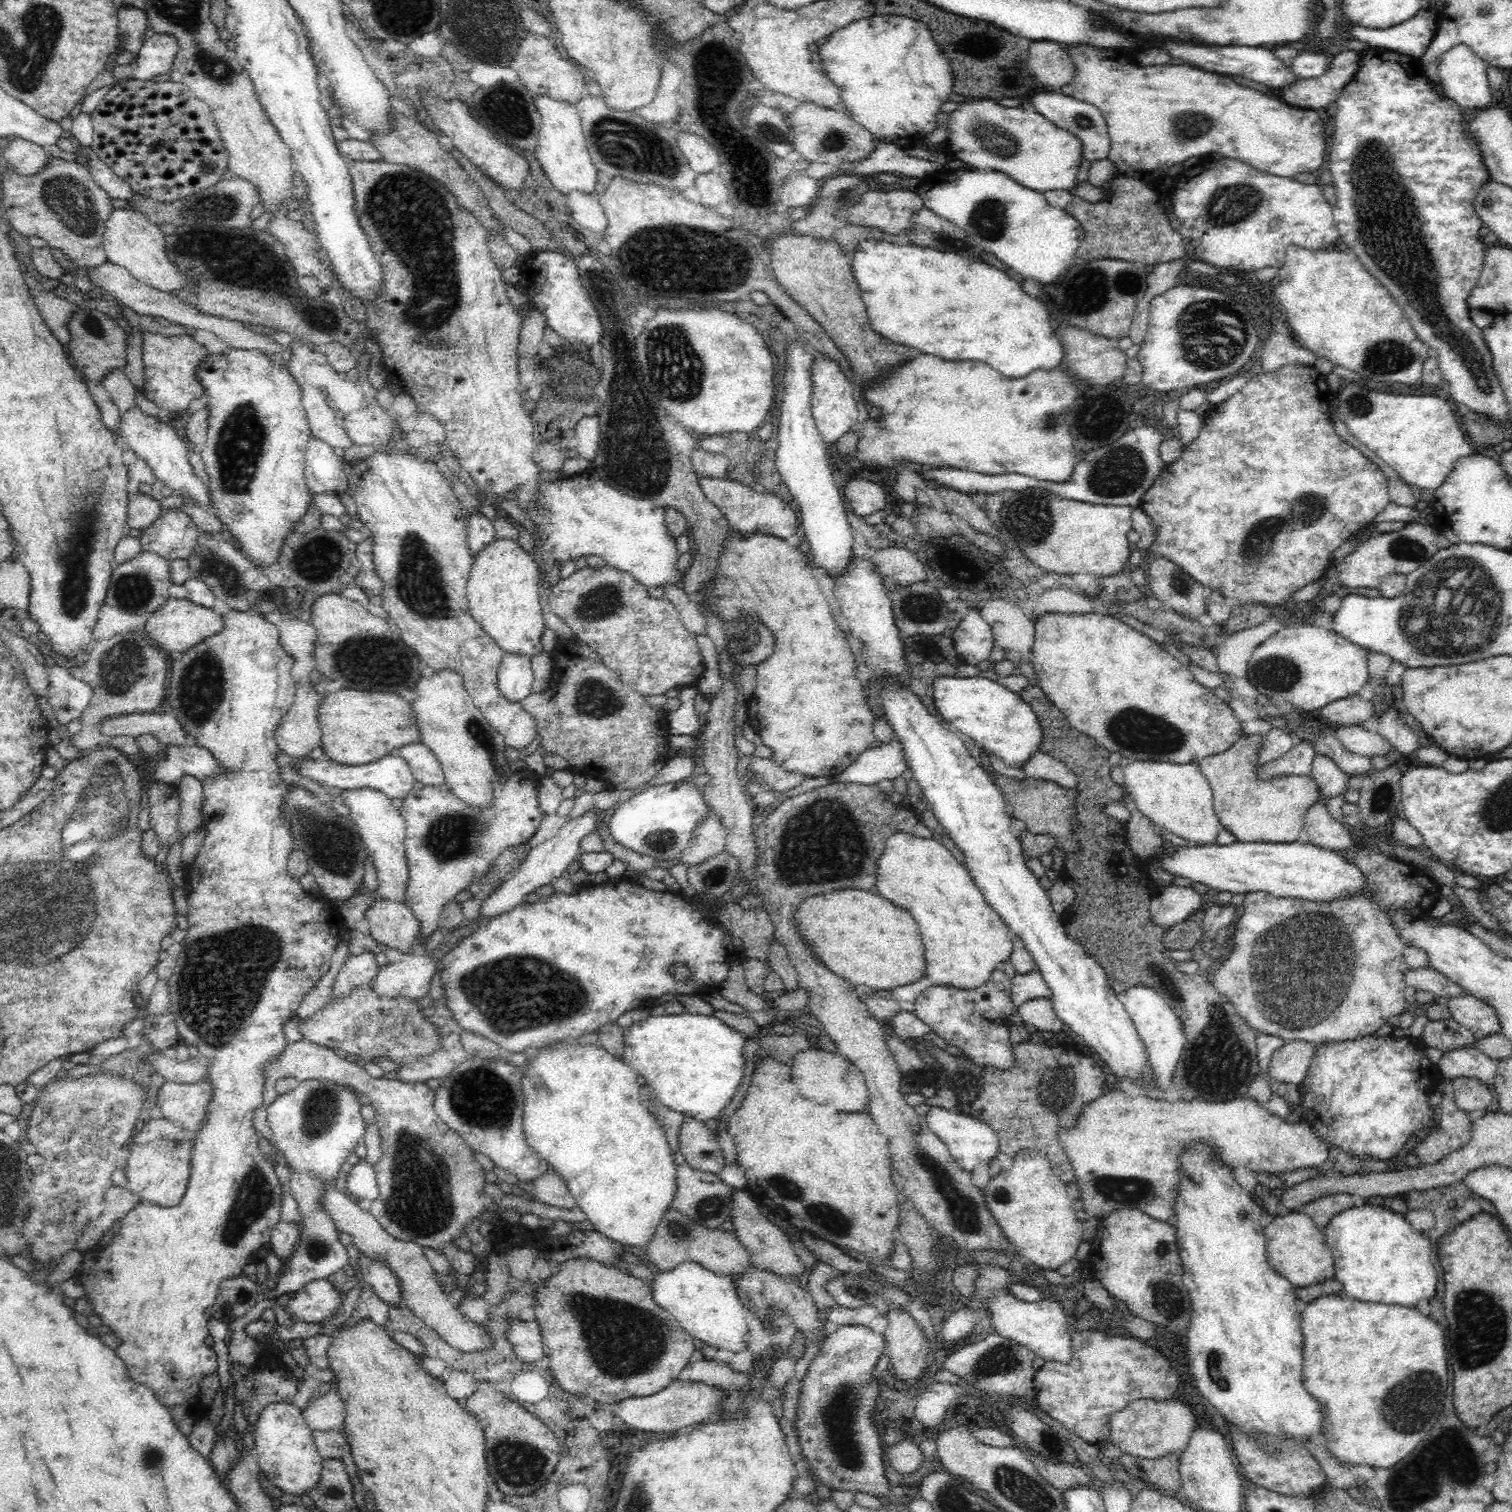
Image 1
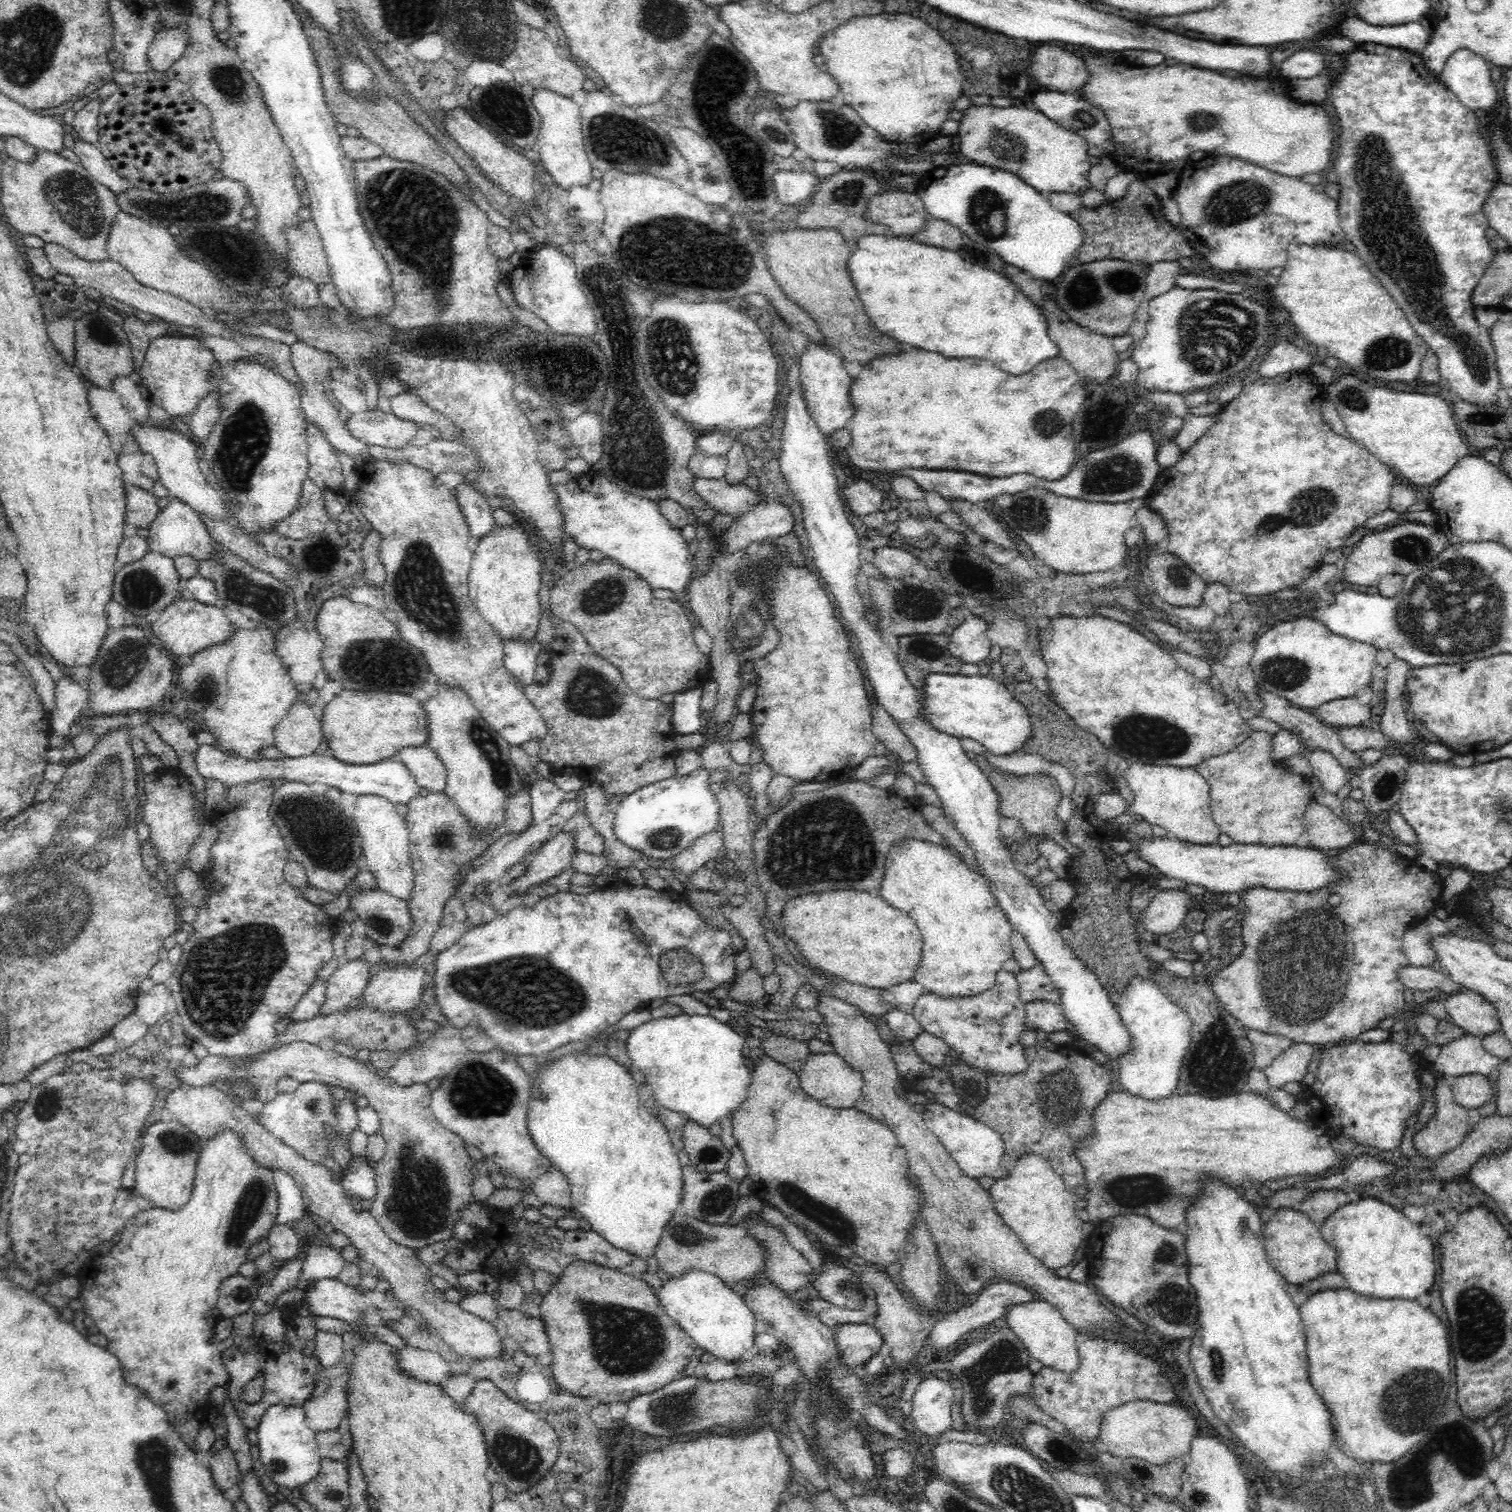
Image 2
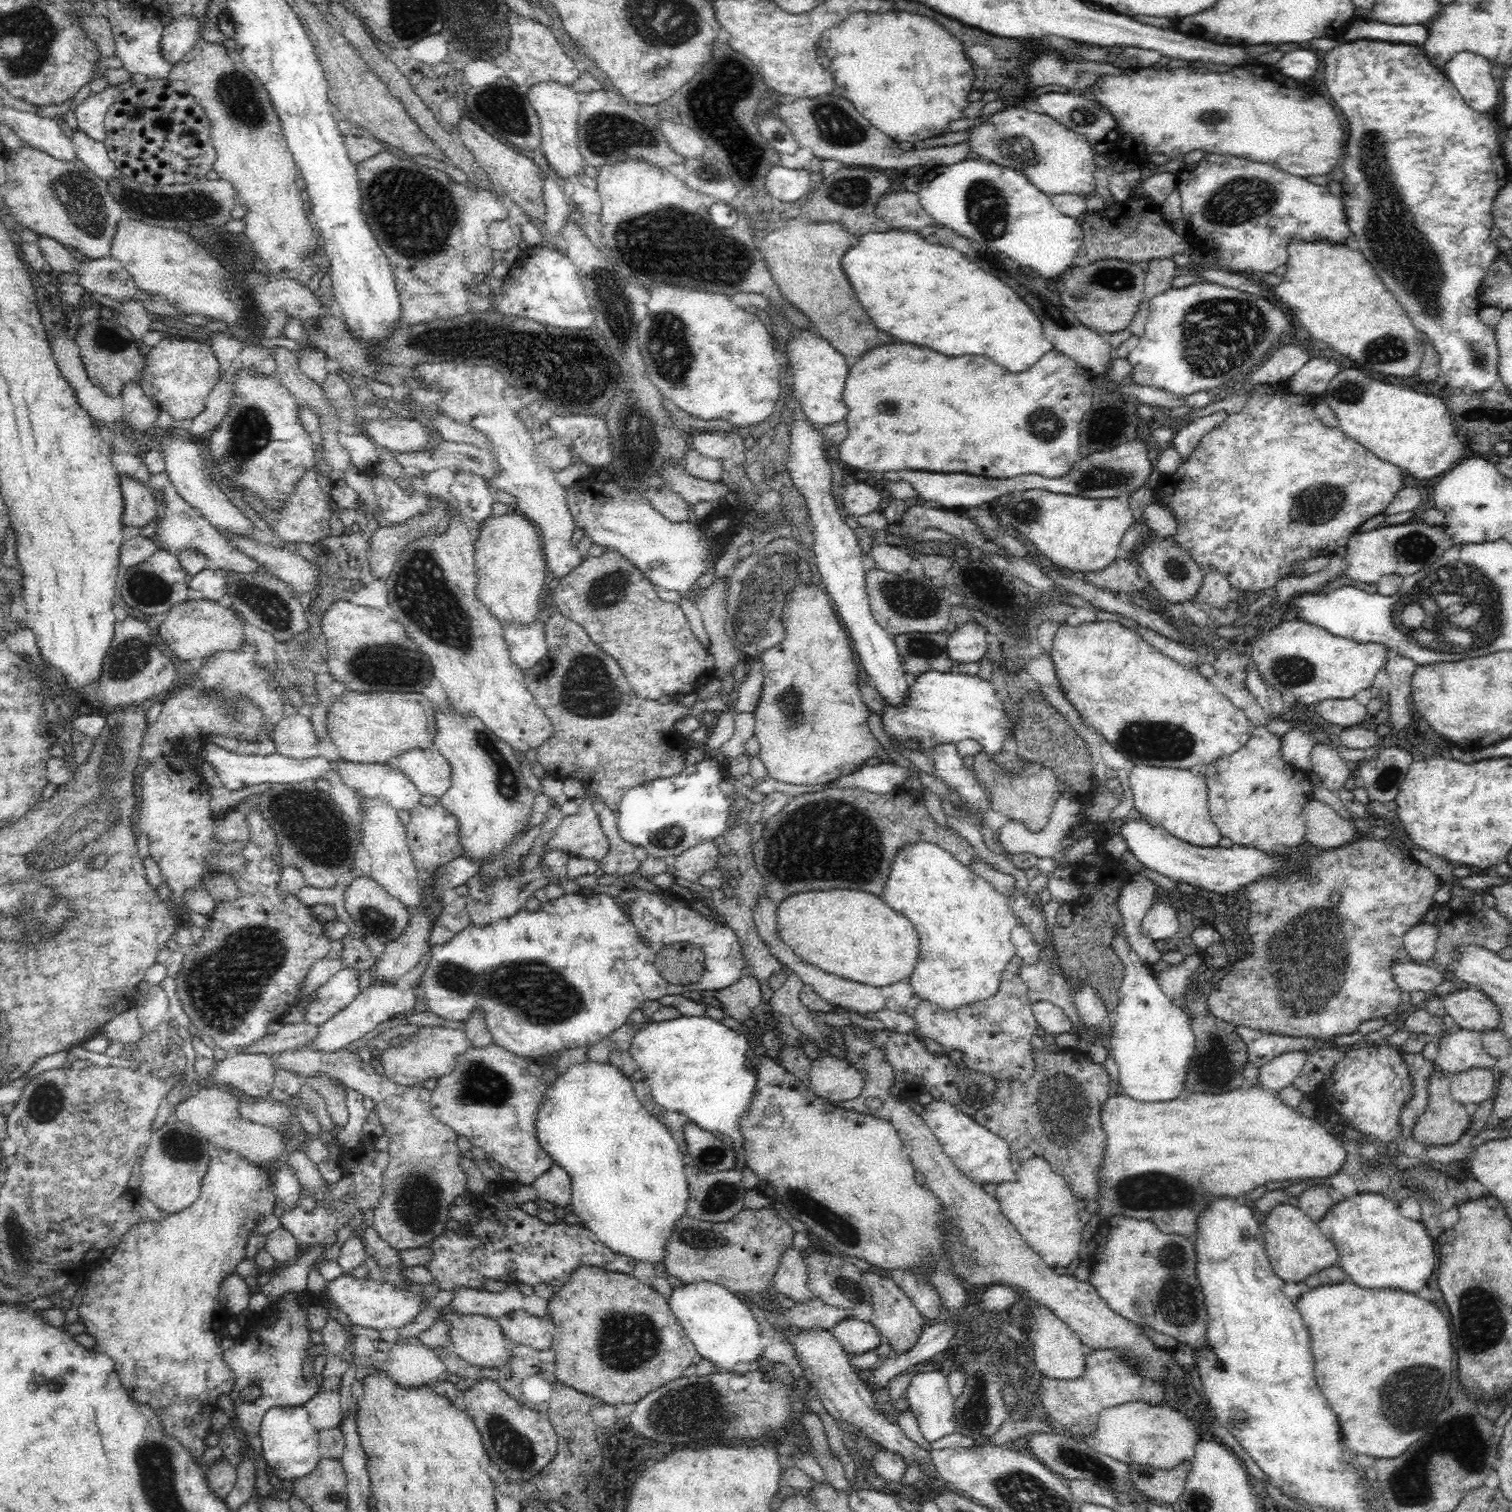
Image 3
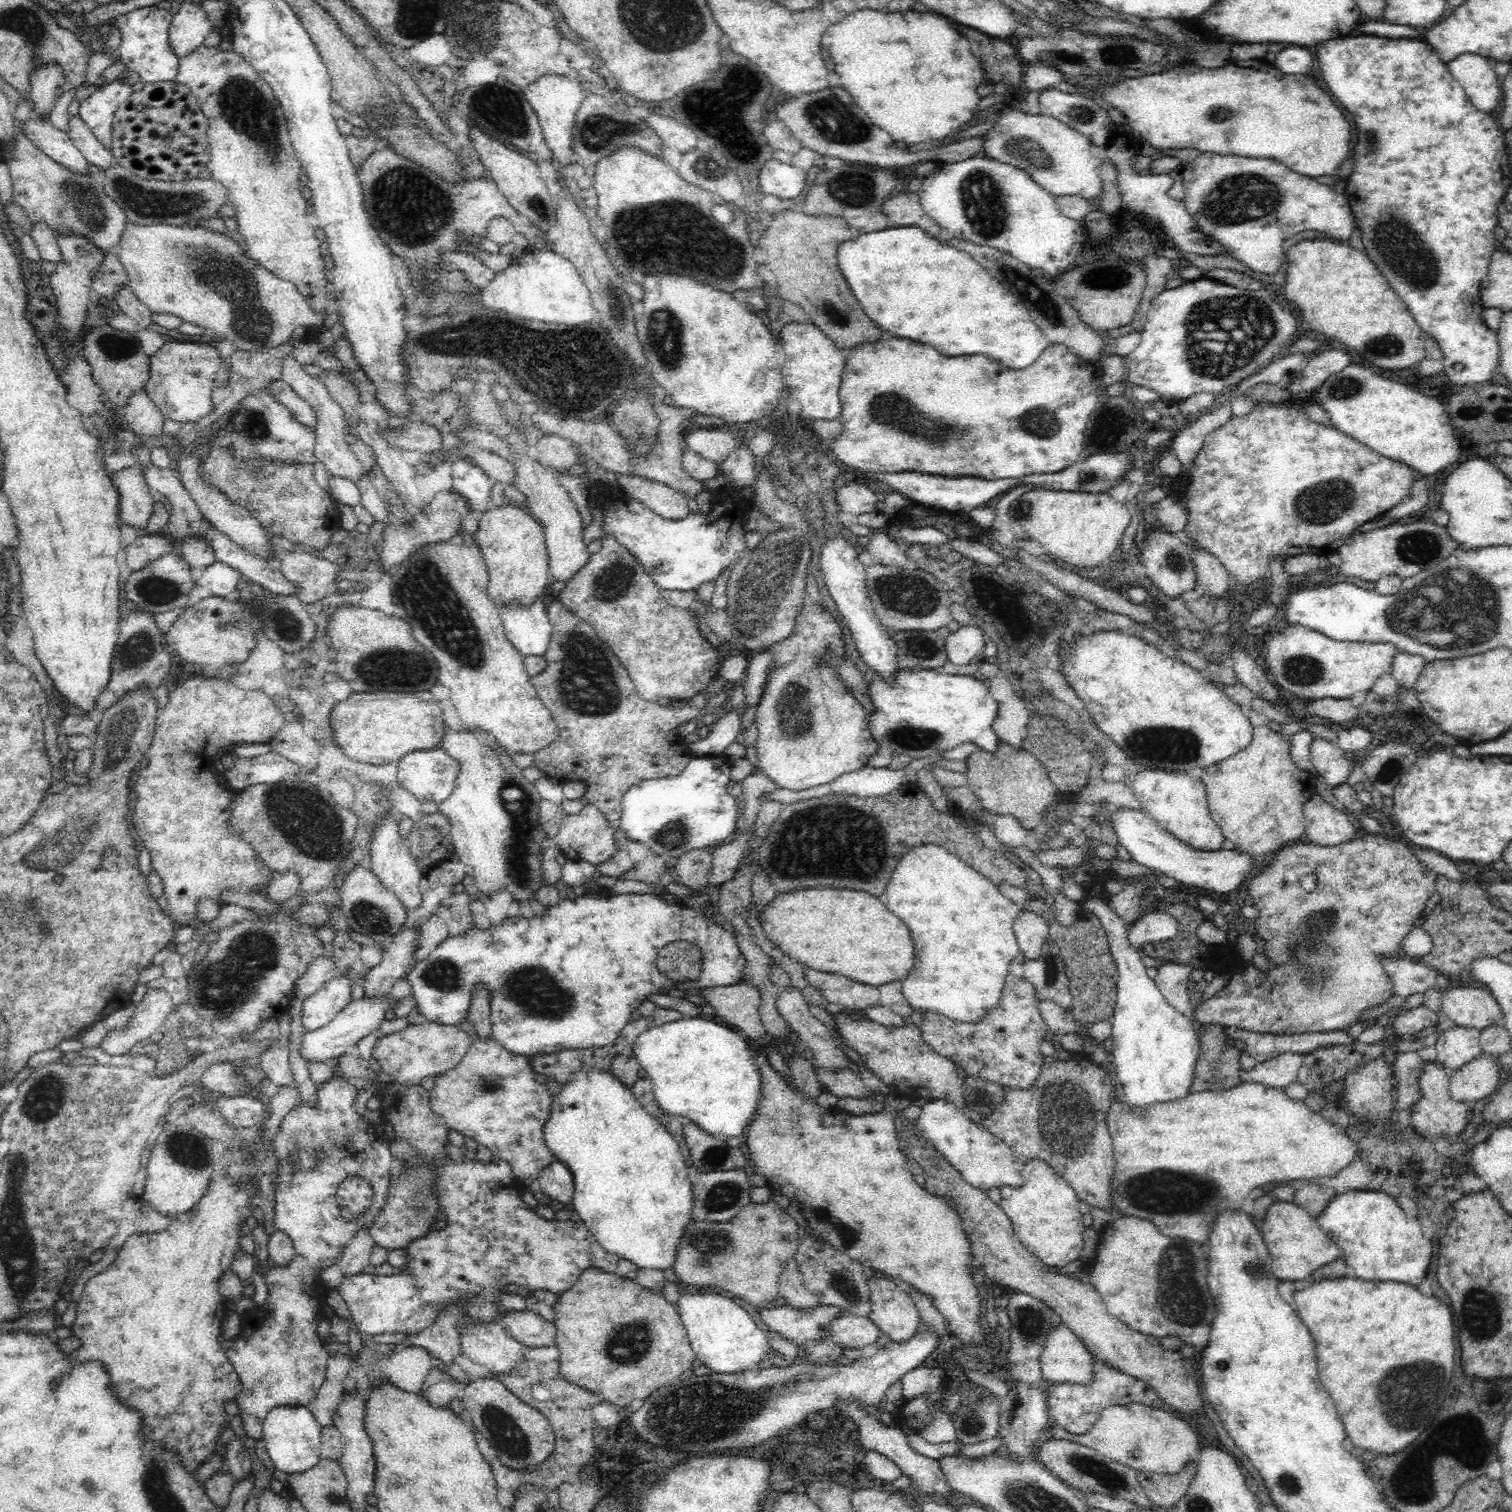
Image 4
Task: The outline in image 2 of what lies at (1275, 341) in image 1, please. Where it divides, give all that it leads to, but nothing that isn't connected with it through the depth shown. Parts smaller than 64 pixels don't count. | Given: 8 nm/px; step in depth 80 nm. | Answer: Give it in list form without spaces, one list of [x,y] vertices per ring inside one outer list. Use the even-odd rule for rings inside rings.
[[[1282,341],[1268,346],[1258,373],[1260,377],[1274,378],[1281,374],[1304,370],[1310,364],[1302,349],[1294,343]]]

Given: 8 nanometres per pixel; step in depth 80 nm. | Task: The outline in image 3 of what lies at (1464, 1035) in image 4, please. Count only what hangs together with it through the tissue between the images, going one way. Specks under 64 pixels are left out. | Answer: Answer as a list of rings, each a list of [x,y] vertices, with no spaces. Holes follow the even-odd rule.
[[[1458,1028],[1437,1039],[1437,1056],[1432,1060],[1436,1068],[1458,1074],[1468,1068],[1485,1066],[1492,1069],[1495,1059],[1490,1057],[1481,1044],[1481,1034]]]

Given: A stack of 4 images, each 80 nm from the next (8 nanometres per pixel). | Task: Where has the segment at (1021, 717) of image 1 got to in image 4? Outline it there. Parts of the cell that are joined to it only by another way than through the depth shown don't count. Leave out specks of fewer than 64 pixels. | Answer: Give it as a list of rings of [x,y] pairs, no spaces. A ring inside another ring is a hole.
[[[897,667],[894,676],[885,680],[869,669],[866,695],[874,707],[874,712],[866,716],[870,735],[878,745],[868,761],[874,768],[887,767],[896,754],[920,760],[940,756],[964,742],[972,742],[979,750],[990,753],[997,749],[999,739],[992,729],[997,702],[978,677]]]

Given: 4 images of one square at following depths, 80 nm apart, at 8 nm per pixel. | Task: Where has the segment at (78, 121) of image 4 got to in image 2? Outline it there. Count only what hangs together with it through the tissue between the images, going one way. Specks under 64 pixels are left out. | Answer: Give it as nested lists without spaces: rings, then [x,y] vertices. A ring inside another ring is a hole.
[[[78,138],[73,144],[72,152],[80,158],[81,165],[94,177],[94,180],[97,180],[103,188],[108,187],[115,195],[120,194],[120,190],[126,190],[130,185],[113,169],[95,143]]]

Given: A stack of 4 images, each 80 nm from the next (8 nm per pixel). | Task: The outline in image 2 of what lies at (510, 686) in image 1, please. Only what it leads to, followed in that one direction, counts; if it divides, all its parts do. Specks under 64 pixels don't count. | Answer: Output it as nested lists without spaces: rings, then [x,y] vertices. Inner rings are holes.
[[[508,638],[504,640],[504,664],[510,676],[519,678],[522,687],[532,684],[537,656],[544,645],[534,638]]]

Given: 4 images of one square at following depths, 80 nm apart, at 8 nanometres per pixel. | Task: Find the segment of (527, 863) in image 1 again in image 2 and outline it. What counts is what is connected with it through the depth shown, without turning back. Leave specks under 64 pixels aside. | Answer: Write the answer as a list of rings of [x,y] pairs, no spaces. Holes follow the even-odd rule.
[[[562,832],[556,834],[541,846],[537,852],[538,856],[528,862],[526,873],[513,884],[516,895],[524,893],[528,887],[536,887],[540,882],[567,869],[575,853],[572,835],[564,835]]]

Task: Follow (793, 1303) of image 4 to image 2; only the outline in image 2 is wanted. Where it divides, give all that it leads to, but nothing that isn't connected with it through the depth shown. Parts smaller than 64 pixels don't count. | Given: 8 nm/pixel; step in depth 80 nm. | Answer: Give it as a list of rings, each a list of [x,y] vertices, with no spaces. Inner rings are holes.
[[[750,1223],[749,1232],[767,1248],[764,1279],[776,1287],[794,1293],[808,1288],[812,1267],[802,1254],[794,1249],[784,1234],[770,1225]]]

